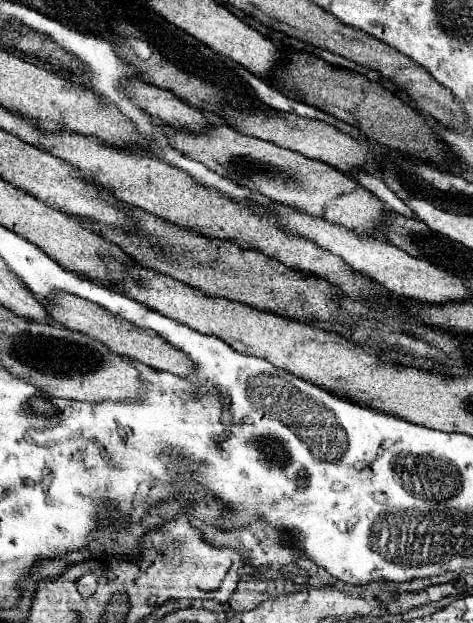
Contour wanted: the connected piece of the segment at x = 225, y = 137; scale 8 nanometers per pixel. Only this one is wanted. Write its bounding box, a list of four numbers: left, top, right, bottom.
[162,125,384,235]

